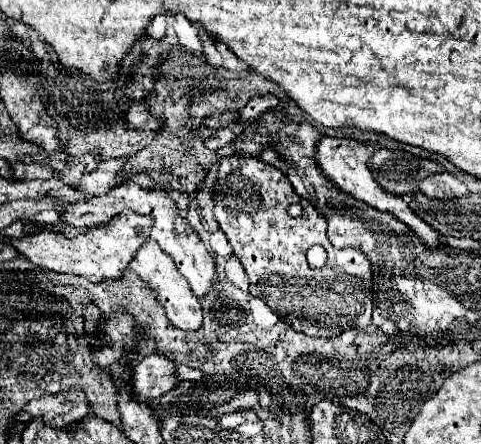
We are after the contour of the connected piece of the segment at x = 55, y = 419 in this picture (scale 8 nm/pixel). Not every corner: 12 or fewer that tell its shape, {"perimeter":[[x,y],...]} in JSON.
{"perimeter":[[65,390],[31,400],[17,420],[37,416],[63,428],[89,416],[83,390]]}

